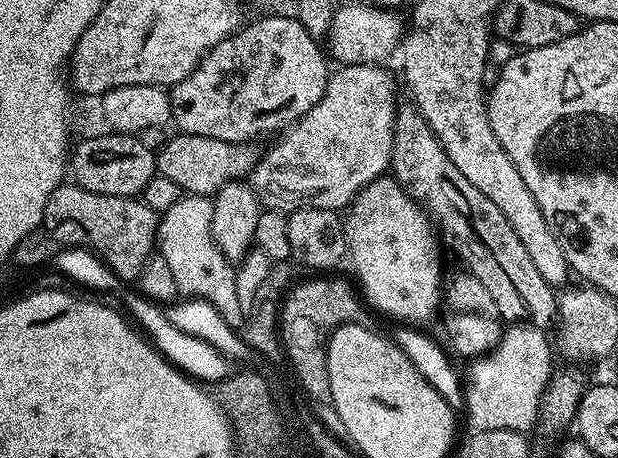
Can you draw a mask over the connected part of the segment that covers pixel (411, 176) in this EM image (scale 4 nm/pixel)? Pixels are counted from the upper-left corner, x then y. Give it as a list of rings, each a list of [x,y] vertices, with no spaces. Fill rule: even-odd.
[[[398,105],[393,120],[393,160],[391,163],[392,177],[405,187],[406,192],[414,199],[422,196],[431,189],[431,181],[448,180],[455,184],[458,195],[465,198],[468,210],[471,211],[471,228],[477,234],[480,241],[487,246],[488,252],[495,256],[495,261],[500,265],[504,274],[480,274],[477,277],[491,292],[491,300],[495,300],[495,308],[499,308],[502,319],[509,324],[524,324],[538,328],[549,328],[554,325],[557,316],[557,299],[554,287],[549,285],[543,276],[539,276],[539,268],[531,261],[527,248],[523,248],[523,240],[515,236],[511,224],[507,224],[501,217],[499,208],[459,172],[455,164],[447,156],[447,152],[441,147],[437,135],[425,122],[416,105]]]

